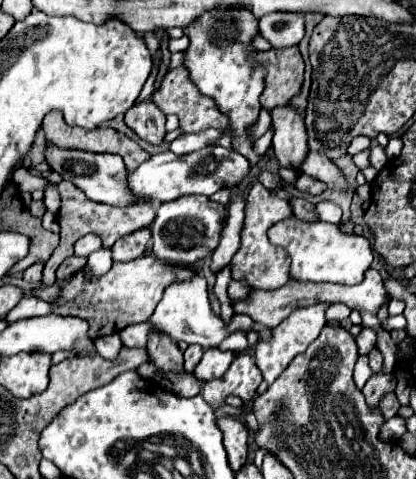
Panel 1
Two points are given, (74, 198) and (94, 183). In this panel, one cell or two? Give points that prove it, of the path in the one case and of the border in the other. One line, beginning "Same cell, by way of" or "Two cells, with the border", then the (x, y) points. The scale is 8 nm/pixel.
Two cells, with the border (63, 180), (71, 181), (75, 187), (82, 189), (83, 193), (91, 201), (104, 203), (105, 205), (126, 207), (139, 201)

